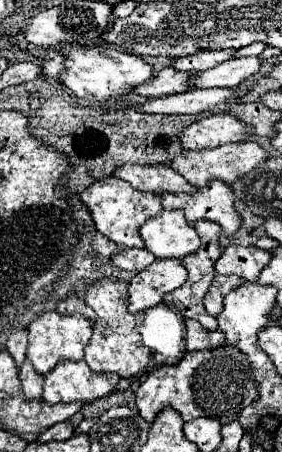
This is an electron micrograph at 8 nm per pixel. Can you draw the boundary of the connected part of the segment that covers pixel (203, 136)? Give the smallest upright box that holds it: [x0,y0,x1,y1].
[179,114,251,150]

